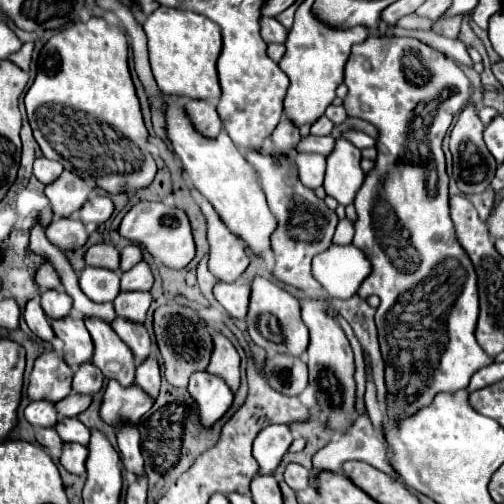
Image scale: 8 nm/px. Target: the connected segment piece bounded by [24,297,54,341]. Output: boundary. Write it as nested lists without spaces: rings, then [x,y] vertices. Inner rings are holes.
[[[34,297],[34,299],[30,299],[30,301],[26,303],[24,319],[26,319],[30,331],[32,331],[36,337],[40,337],[42,341],[52,341],[52,339],[54,339],[54,331],[52,331],[50,323],[48,323],[48,317],[44,315],[44,311],[42,311],[42,307],[40,307],[40,299],[38,299],[38,297]]]

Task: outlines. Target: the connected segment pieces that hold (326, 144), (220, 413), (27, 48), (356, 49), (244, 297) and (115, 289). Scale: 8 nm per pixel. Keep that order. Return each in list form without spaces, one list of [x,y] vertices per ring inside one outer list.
[[[306,135],[306,137],[300,137],[298,145],[294,147],[294,153],[300,153],[300,151],[312,151],[312,153],[328,155],[328,153],[332,151],[332,143],[334,143],[334,139],[332,139],[330,135],[326,135],[326,137]]]
[[[206,371],[192,375],[188,391],[192,399],[198,403],[198,423],[204,429],[212,429],[212,425],[224,417],[224,413],[232,407],[234,401],[234,395],[228,389],[228,385],[222,379],[208,375]]]
[[[24,43],[20,51],[12,53],[8,59],[18,65],[22,71],[28,71],[28,65],[30,65],[30,57],[32,57],[32,49],[34,49],[34,43]]]
[[[370,35],[364,43],[352,47],[350,59],[344,67],[344,83],[348,87],[344,99],[346,113],[364,119],[378,129],[376,167],[366,175],[358,199],[354,199],[358,219],[352,243],[368,255],[374,267],[374,275],[368,275],[358,289],[358,295],[362,299],[368,295],[380,297],[376,327],[386,363],[386,417],[400,421],[402,417],[412,417],[422,407],[428,407],[438,393],[466,389],[470,377],[492,363],[492,357],[484,355],[474,337],[478,319],[476,271],[468,253],[456,239],[454,223],[448,213],[448,173],[442,151],[442,139],[454,113],[460,111],[460,105],[470,97],[470,81],[452,59],[420,39]]]
[[[216,283],[214,297],[216,301],[228,311],[234,319],[244,319],[248,311],[248,291],[250,285],[246,283]]]
[[[86,267],[80,273],[80,289],[96,303],[114,301],[120,293],[120,271]]]

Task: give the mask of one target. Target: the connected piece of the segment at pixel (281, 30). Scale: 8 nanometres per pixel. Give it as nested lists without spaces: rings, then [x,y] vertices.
[[[262,16],[260,20],[261,36],[267,44],[285,43],[288,31],[276,18]]]

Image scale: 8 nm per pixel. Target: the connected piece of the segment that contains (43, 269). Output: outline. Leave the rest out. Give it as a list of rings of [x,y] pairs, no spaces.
[[[48,261],[38,267],[38,271],[36,271],[36,283],[38,283],[40,291],[60,289],[60,277],[56,275],[56,269]]]

